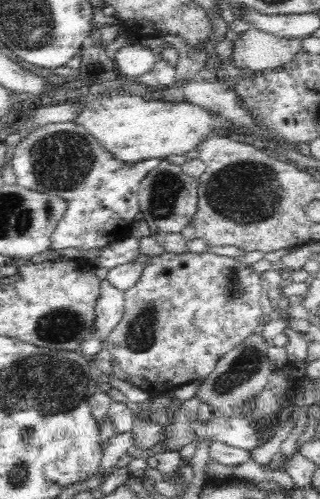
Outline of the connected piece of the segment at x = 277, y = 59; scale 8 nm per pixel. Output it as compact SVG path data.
M251 27L233 41L234 65L251 71L277 71L302 47L301 39L287 39Z

